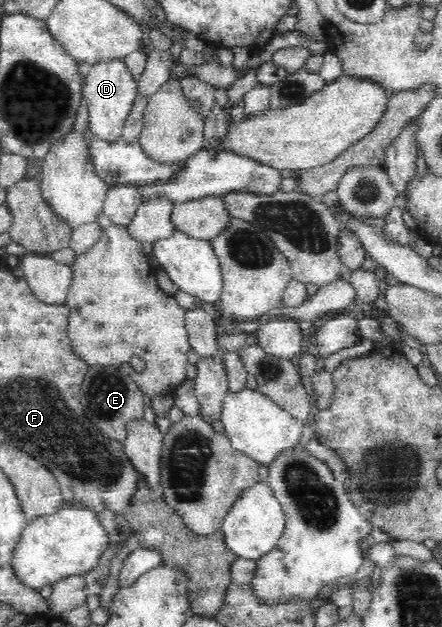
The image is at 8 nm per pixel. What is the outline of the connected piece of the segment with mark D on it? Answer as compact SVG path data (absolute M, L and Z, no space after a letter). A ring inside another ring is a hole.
M122 59L100 60L90 68L84 78L83 99L88 103L91 136L106 141L118 140L137 97L137 81Z

